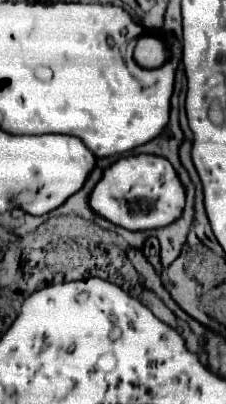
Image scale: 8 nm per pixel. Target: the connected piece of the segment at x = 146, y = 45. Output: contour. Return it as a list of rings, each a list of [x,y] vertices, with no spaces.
[[[143,34],[137,40],[135,60],[137,60],[139,66],[157,68],[157,66],[163,66],[167,58],[169,58],[169,50],[167,50],[167,44],[161,38],[151,36],[151,34]]]

